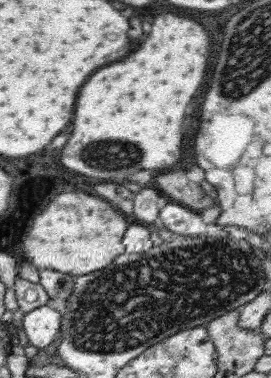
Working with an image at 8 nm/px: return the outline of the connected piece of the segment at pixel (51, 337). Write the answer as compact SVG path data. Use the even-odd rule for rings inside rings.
M41 305L23 314L21 330L27 338L28 345L36 349L44 349L55 341L59 333L60 313L49 306Z

